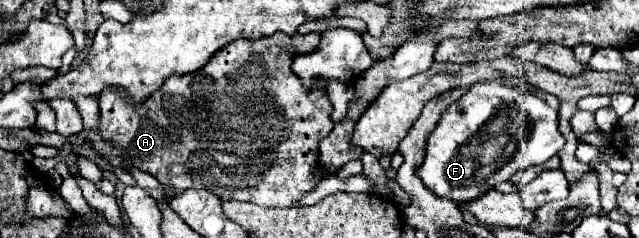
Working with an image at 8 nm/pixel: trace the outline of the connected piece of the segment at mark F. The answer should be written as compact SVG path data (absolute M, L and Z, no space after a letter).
M519 79L477 83L461 99L457 99L451 107L445 109L439 123L427 137L425 159L417 171L417 175L421 177L421 181L425 183L425 187L431 193L435 193L439 197L447 197L455 203L471 201L471 199L477 199L479 195L487 193L497 183L507 181L513 173L527 169L531 165L541 165L563 149L565 139L557 129L559 127L557 115L555 113L543 115L545 103L535 99L533 95L521 95L517 91L519 85L521 85Z

